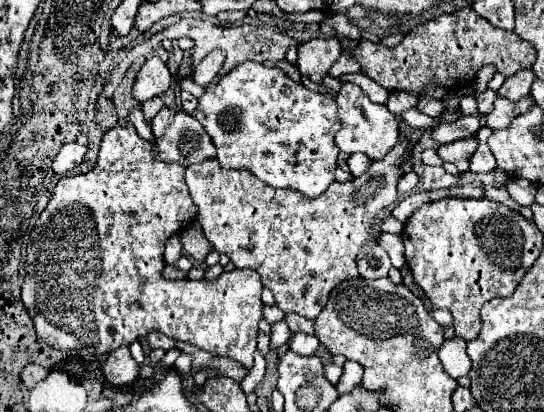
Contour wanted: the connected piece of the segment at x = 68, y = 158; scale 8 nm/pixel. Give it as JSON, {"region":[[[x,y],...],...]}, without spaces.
{"region":[[[78,142],[66,144],[66,146],[62,146],[62,150],[58,152],[58,156],[54,158],[54,162],[52,162],[52,170],[54,170],[56,174],[70,172],[72,168],[76,168],[76,166],[82,162],[84,154],[86,154],[86,146],[78,144]]]}

